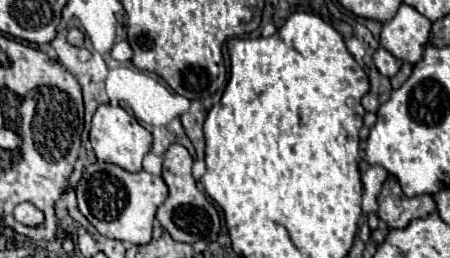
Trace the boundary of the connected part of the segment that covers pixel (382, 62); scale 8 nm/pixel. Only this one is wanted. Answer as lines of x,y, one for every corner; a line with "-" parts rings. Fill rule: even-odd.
378,47
376,53
372,55
372,59
374,59
374,65
378,67
378,71
380,71
382,75
386,75
386,77
394,77
394,75
398,73
400,65
402,65
402,61
396,59
396,57
394,57
390,51
386,51
384,47

